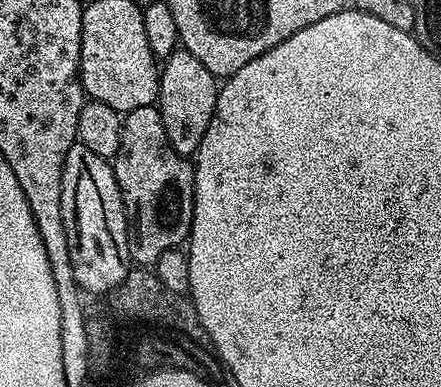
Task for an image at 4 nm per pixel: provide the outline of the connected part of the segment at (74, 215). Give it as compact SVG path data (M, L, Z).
M79 141L64 155L62 169L62 225L66 225L66 241L70 241L70 261L74 265L76 285L81 292L92 295L107 296L130 272L130 256L128 253L128 217L124 214L124 202L112 172L111 162L98 153L90 153L86 145Z

